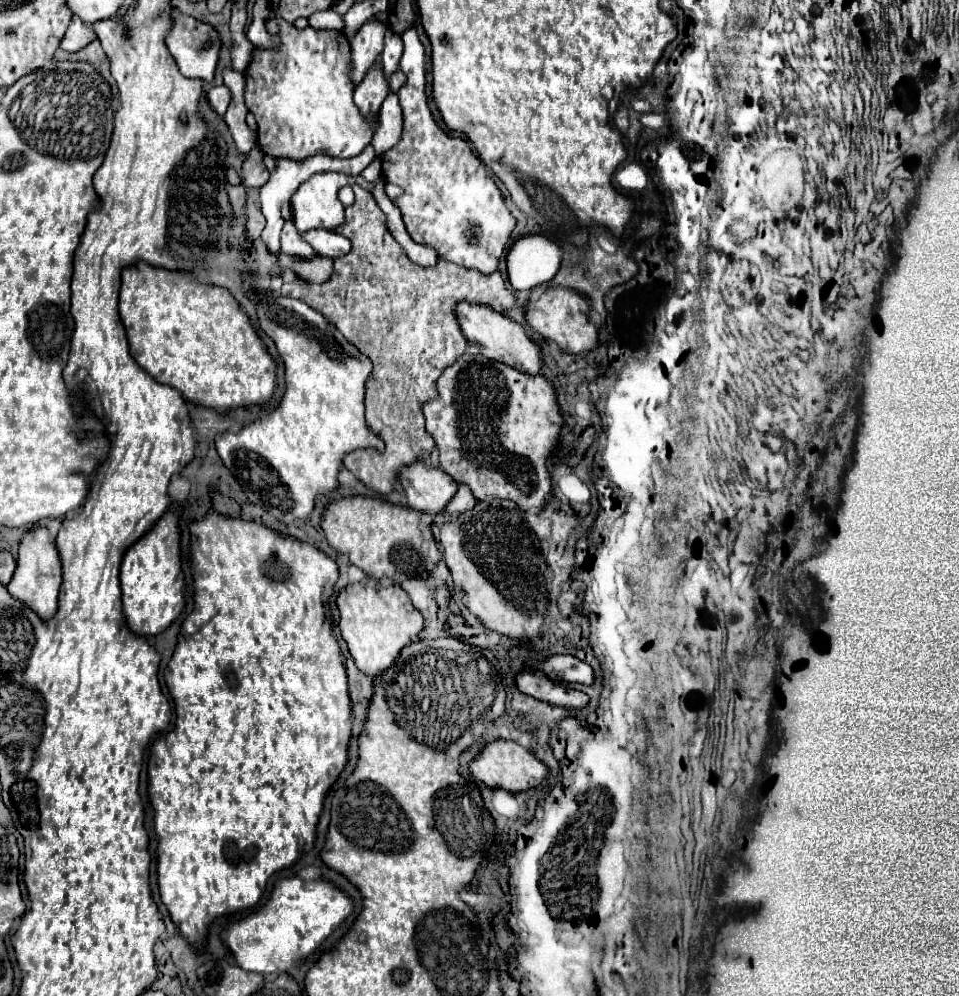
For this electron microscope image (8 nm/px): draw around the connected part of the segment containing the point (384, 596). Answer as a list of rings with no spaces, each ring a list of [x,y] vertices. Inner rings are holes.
[[[367,577],[343,589],[337,595],[337,605],[341,613],[341,635],[349,645],[357,669],[371,679],[381,677],[385,669],[397,665],[401,649],[413,643],[423,631],[423,615],[413,607],[409,595],[399,585],[377,583]]]

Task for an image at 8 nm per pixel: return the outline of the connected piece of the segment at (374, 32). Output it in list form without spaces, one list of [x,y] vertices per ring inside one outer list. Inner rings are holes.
[[[373,17],[359,29],[355,39],[351,41],[351,53],[353,53],[353,73],[351,73],[351,79],[355,81],[355,85],[363,79],[367,69],[381,55],[385,31],[387,31],[387,23],[385,21],[377,21]]]

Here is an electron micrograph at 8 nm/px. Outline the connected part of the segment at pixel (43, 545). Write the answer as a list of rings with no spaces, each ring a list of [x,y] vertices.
[[[35,527],[33,533],[25,533],[19,545],[19,557],[17,557],[17,571],[7,585],[9,593],[17,597],[17,601],[25,603],[29,609],[33,609],[43,621],[49,621],[57,613],[57,595],[61,587],[61,561],[59,551],[55,543],[49,539],[49,533],[45,527]]]

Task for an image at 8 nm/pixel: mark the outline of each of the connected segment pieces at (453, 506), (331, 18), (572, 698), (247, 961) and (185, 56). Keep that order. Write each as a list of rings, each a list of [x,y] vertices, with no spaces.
[[[461,485],[459,491],[457,491],[457,495],[447,505],[445,513],[449,517],[456,517],[466,511],[472,510],[475,505],[477,505],[477,499],[471,495],[471,489],[465,487],[465,485]]]
[[[327,9],[313,13],[309,17],[309,25],[315,27],[315,29],[329,29],[336,31],[343,31],[344,20],[338,13],[335,13],[333,9]]]
[[[521,671],[517,675],[517,687],[525,695],[531,695],[539,701],[557,705],[557,707],[567,707],[567,709],[583,709],[589,705],[589,695],[575,691],[575,689],[565,689],[563,685],[551,681],[545,675],[533,675],[529,671]]]
[[[287,877],[275,885],[269,901],[263,907],[249,917],[231,923],[221,937],[233,951],[241,969],[277,975],[315,953],[325,939],[353,913],[353,909],[353,899],[327,879],[303,881],[299,877]]]
[[[175,13],[175,27],[173,31],[167,35],[167,47],[171,51],[171,55],[175,57],[179,71],[185,77],[199,77],[207,83],[213,83],[215,77],[215,69],[217,69],[217,61],[219,61],[219,51],[221,51],[221,39],[219,39],[219,31],[211,25],[205,25],[193,17],[187,17],[183,13]]]

